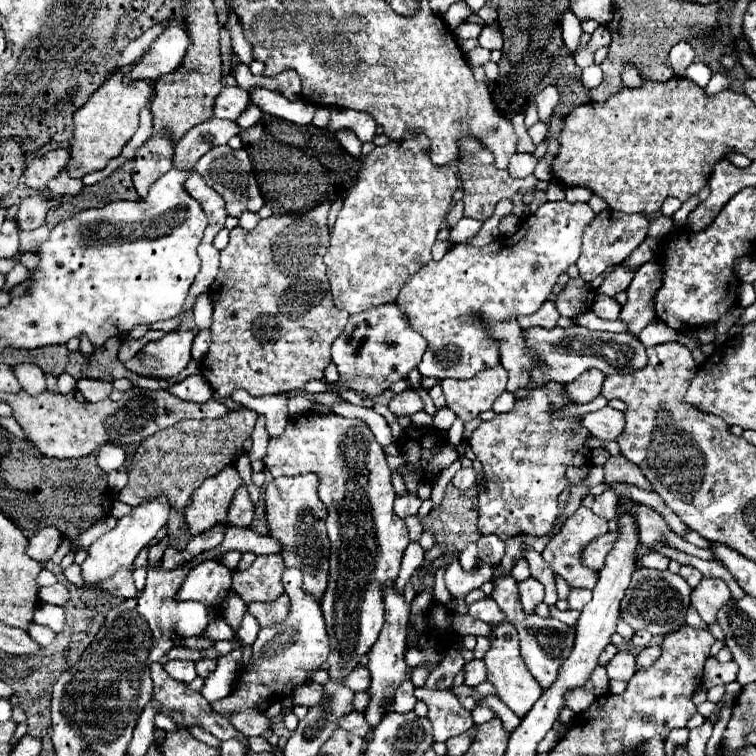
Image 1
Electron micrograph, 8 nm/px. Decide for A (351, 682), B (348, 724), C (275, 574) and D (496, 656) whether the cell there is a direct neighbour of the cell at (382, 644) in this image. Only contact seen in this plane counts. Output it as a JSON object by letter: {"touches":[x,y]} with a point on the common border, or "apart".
{"A":{"touches":[369,677]},"B":{"touches":[367,723]},"C":"apart","D":"apart"}

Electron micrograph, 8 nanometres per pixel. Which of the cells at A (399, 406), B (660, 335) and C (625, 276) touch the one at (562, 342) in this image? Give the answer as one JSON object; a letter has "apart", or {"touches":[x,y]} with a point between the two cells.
{"A":"apart","B":{"touches":[641,343]},"C":"apart"}

